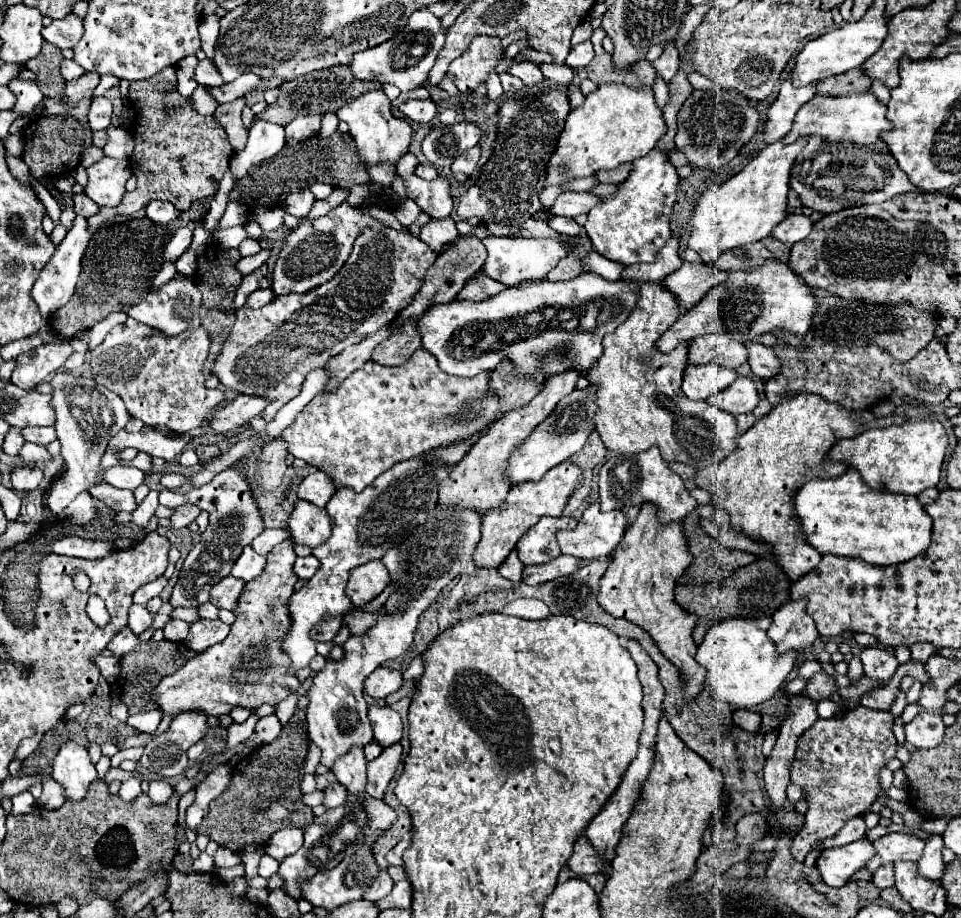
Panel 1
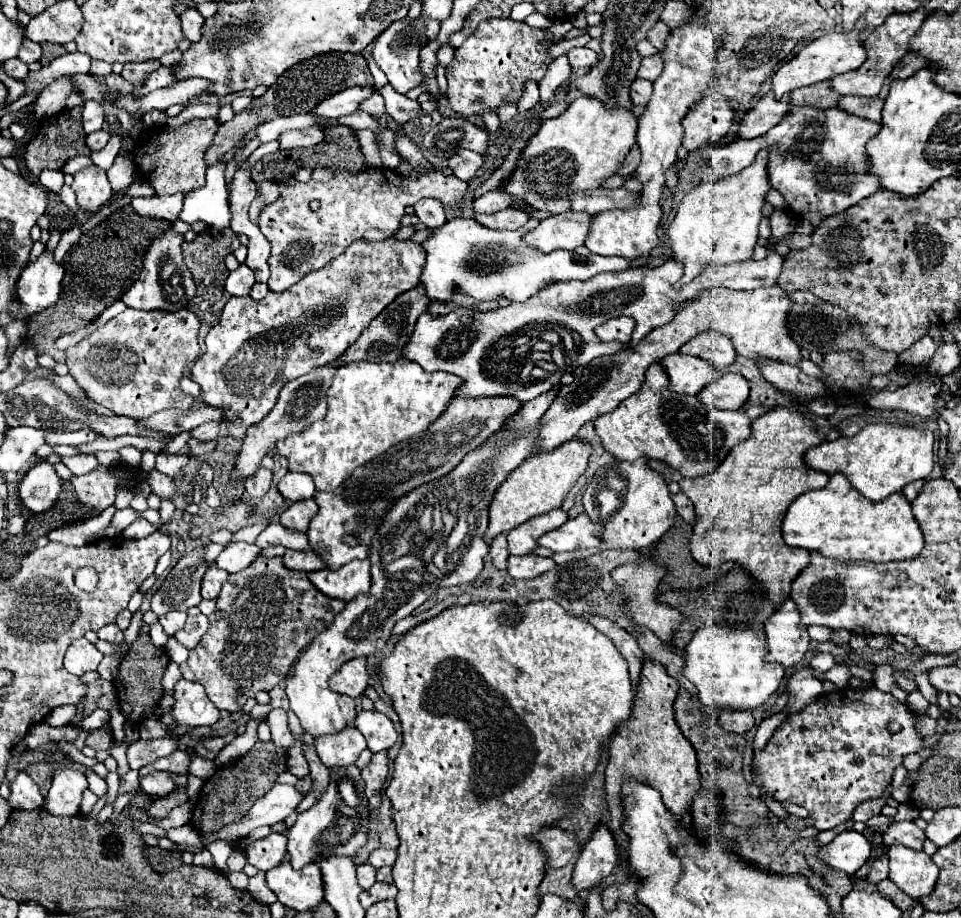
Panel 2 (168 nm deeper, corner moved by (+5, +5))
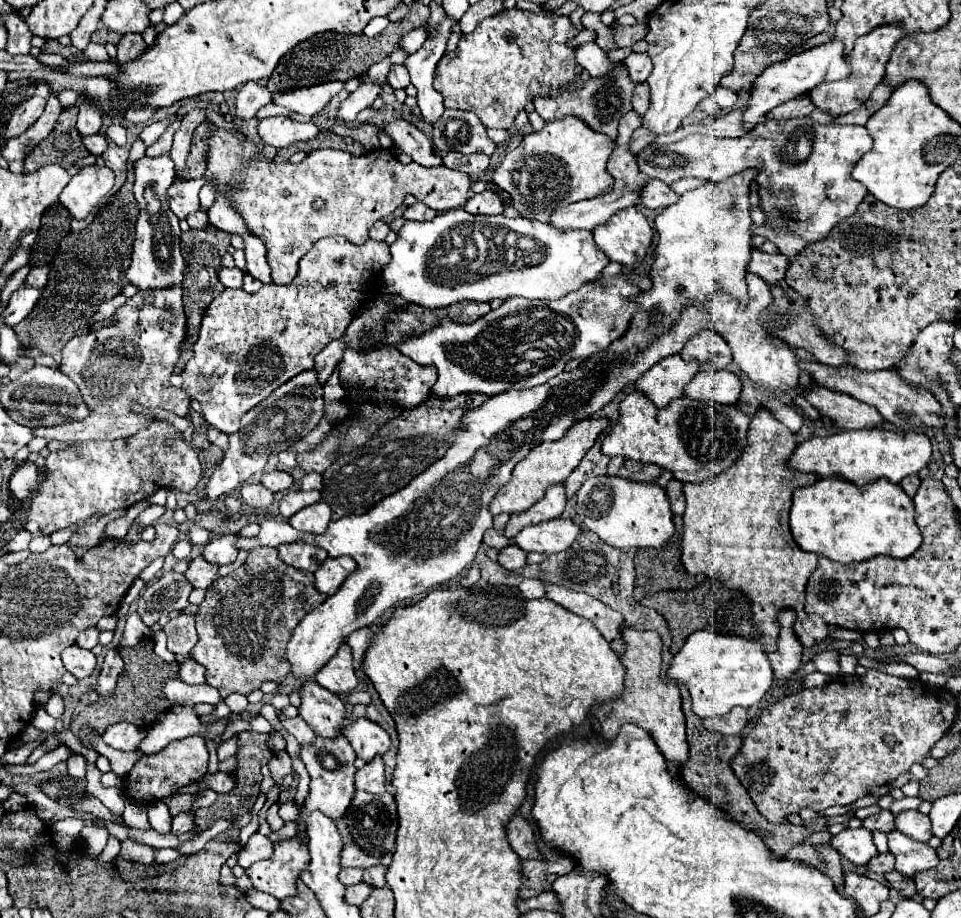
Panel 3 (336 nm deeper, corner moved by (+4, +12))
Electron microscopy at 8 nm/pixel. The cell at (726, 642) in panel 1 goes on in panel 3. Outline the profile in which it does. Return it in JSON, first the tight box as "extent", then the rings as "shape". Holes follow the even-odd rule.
{"extent":[668,629,774,719],"shape":[[[706,629],[688,635],[684,647],[674,655],[668,675],[688,687],[694,713],[702,719],[724,715],[736,705],[750,707],[758,703],[774,683],[774,671],[762,641],[756,637],[722,635]]]}

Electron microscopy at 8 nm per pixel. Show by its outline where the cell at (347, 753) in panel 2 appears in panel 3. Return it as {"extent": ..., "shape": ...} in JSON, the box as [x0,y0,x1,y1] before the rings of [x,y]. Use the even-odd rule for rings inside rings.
{"extent":[300,683,346,739],"shape":[[[306,683],[306,687],[300,689],[300,697],[300,717],[310,725],[310,729],[318,737],[336,739],[338,735],[342,735],[346,703],[338,695],[330,693],[318,683]]]}

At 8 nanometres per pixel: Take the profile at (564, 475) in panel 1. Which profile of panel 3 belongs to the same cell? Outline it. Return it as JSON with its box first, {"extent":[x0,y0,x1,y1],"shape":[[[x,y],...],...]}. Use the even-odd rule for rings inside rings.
{"extent":[490,419,608,517],"shape":[[[584,419],[582,423],[574,423],[562,439],[546,441],[546,443],[540,443],[538,447],[534,447],[534,451],[530,451],[522,459],[522,463],[518,463],[518,467],[514,467],[510,483],[506,483],[502,493],[498,493],[498,499],[494,499],[494,503],[490,503],[490,513],[496,517],[502,513],[518,515],[522,511],[528,511],[534,503],[538,503],[544,497],[548,487],[566,481],[566,477],[578,467],[578,463],[584,459],[584,455],[590,451],[590,447],[594,445],[598,435],[606,427],[608,427],[608,419]]]}

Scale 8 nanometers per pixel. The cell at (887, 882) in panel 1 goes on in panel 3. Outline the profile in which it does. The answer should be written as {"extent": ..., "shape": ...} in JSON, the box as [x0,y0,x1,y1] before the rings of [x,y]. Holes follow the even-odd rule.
{"extent":[868,853,894,873],"shape":[[[880,853],[874,859],[868,861],[868,869],[874,873],[888,873],[894,869],[894,855],[892,853]]]}

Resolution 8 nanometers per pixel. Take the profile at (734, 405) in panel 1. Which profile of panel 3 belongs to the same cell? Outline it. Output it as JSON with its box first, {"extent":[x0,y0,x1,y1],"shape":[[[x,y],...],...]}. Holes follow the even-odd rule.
{"extent":[684,369,742,405],"shape":[[[726,369],[704,373],[700,371],[688,385],[684,395],[690,399],[702,399],[702,401],[716,401],[722,405],[734,405],[740,397],[742,381],[736,373],[730,373]]]}

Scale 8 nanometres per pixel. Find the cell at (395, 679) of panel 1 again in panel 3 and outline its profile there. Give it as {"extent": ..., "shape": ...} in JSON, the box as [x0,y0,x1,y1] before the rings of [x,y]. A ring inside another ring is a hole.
{"extent":[316,643,358,693],"shape":[[[344,643],[338,655],[334,655],[334,659],[322,671],[318,671],[316,683],[332,693],[352,693],[356,689],[358,679],[356,679],[354,665],[352,665],[350,645]]]}

